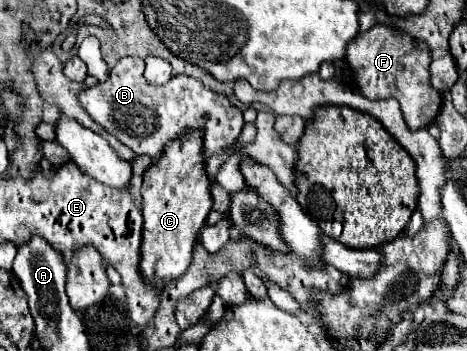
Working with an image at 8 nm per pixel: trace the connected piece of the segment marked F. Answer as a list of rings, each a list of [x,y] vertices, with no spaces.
[[[380,24],[368,32],[360,32],[346,50],[346,64],[354,80],[352,86],[368,100],[396,98],[400,102],[404,122],[410,130],[426,128],[440,112],[442,96],[430,86],[430,62],[430,50],[424,44],[408,38],[408,34],[400,34]]]

